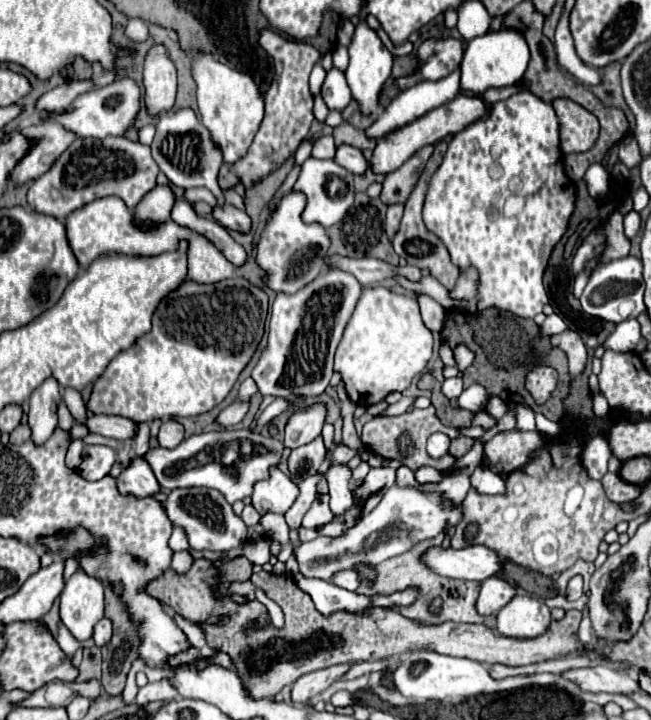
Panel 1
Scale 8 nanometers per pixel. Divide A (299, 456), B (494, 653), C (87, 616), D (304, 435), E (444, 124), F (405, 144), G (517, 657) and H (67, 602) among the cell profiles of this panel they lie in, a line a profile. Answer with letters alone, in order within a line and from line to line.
A
B G
C H
D
E F

